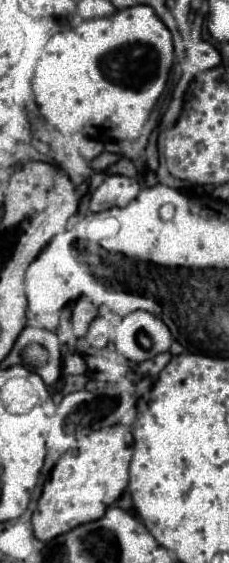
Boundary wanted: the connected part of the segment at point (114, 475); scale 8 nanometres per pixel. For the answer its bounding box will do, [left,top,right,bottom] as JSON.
[31,425,133,541]

